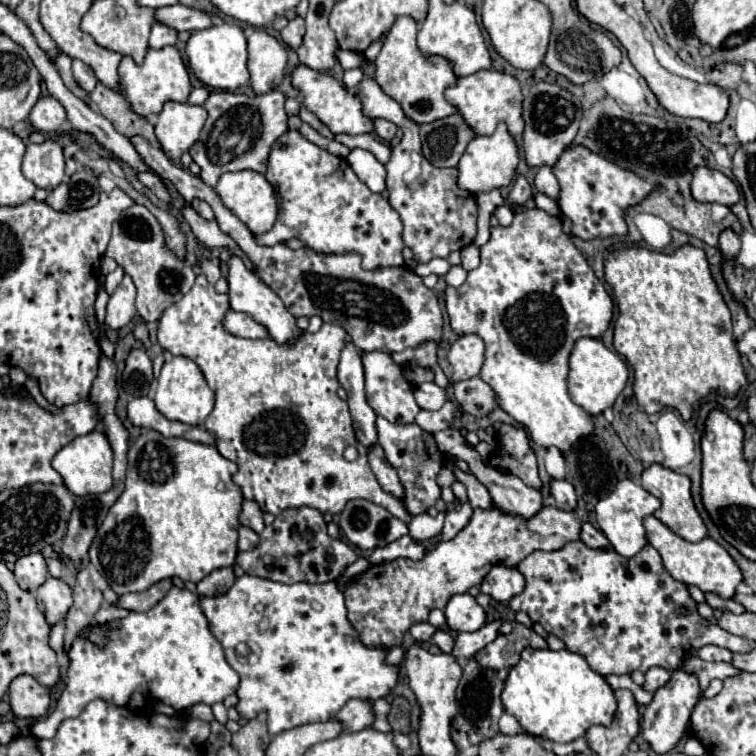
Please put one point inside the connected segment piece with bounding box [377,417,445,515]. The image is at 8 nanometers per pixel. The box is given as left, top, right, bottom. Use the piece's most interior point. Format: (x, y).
(413, 452)

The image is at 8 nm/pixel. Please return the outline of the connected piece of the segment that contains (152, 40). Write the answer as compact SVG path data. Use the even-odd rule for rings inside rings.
M155 21L153 29L151 29L151 37L149 37L149 47L165 47L165 45L175 45L177 41L177 31L167 27L165 23L159 23Z

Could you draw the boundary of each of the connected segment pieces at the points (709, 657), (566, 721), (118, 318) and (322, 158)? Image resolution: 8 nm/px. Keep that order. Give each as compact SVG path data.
M705 645L697 651L697 655L703 661L731 661L731 657L733 657L733 653L729 649L723 649L717 645Z
M531 649L521 653L521 661L509 671L501 701L507 713L515 715L531 735L553 743L569 743L583 737L591 725L609 725L617 711L617 699L603 675L595 673L583 655L567 649Z
M125 275L123 281L119 283L119 287L115 289L115 293L109 297L109 303L107 303L105 323L111 329L121 329L133 319L135 295L137 295L137 289L135 289L131 277Z
M287 131L281 135L275 145L271 147L269 155L269 167L265 177L269 183L277 189L279 197L279 215L271 231L257 235L257 241L261 245L275 245L281 241L289 241L291 237L301 239L307 247L323 253L347 253L355 251L363 257L363 267L365 269L375 269L375 267L397 267L403 265L403 223L389 205L389 201L381 193L373 193L365 183L359 181L355 171L349 167L349 163L343 157L331 155L329 151L317 147L309 139L305 139L299 131Z

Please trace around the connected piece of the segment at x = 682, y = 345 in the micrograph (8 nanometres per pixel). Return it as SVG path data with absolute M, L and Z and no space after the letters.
M685 245L673 255L645 247L613 251L605 257L605 279L619 307L613 347L635 371L633 391L645 413L671 407L689 421L693 405L709 393L737 395L747 379L733 337L731 311L713 281L703 249Z

